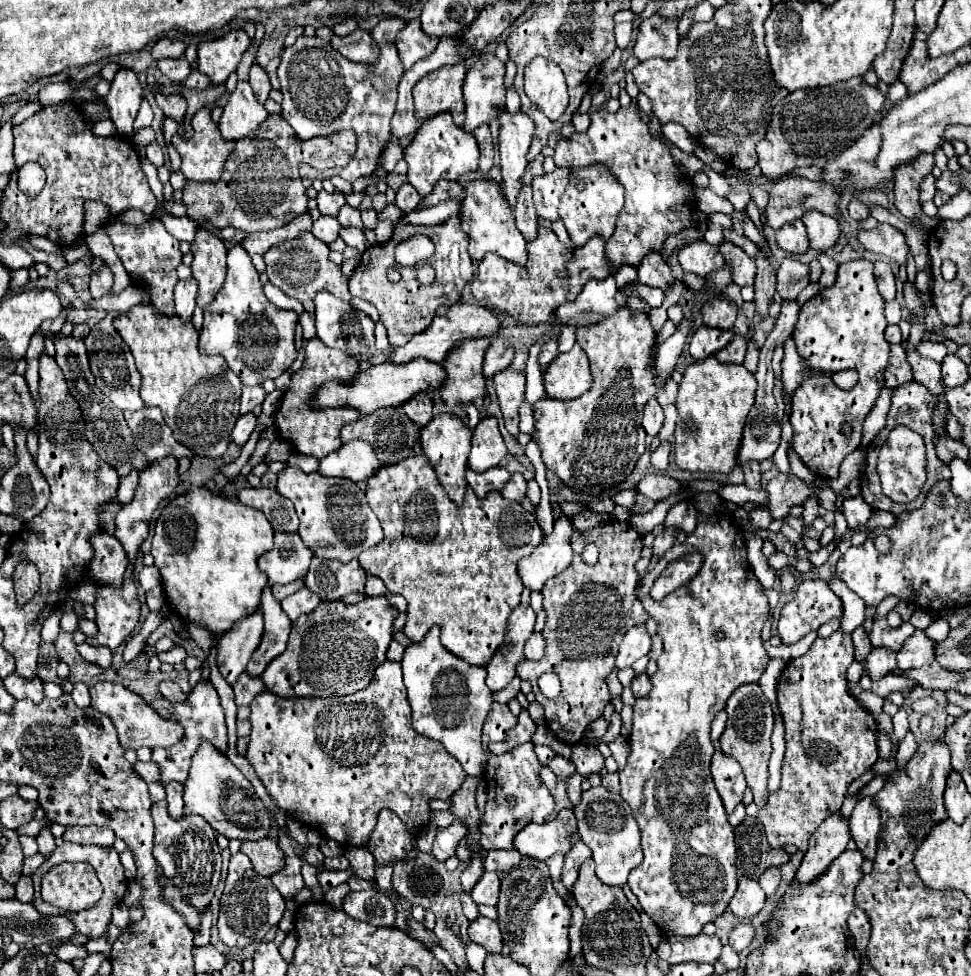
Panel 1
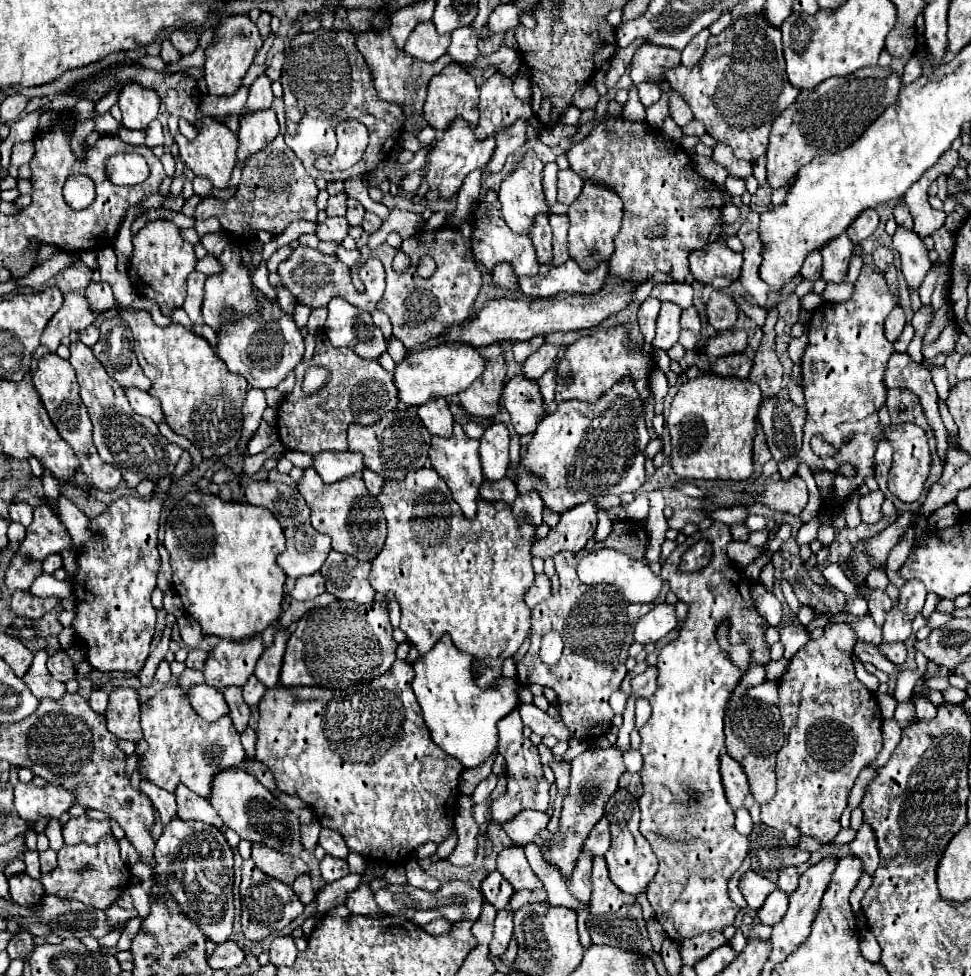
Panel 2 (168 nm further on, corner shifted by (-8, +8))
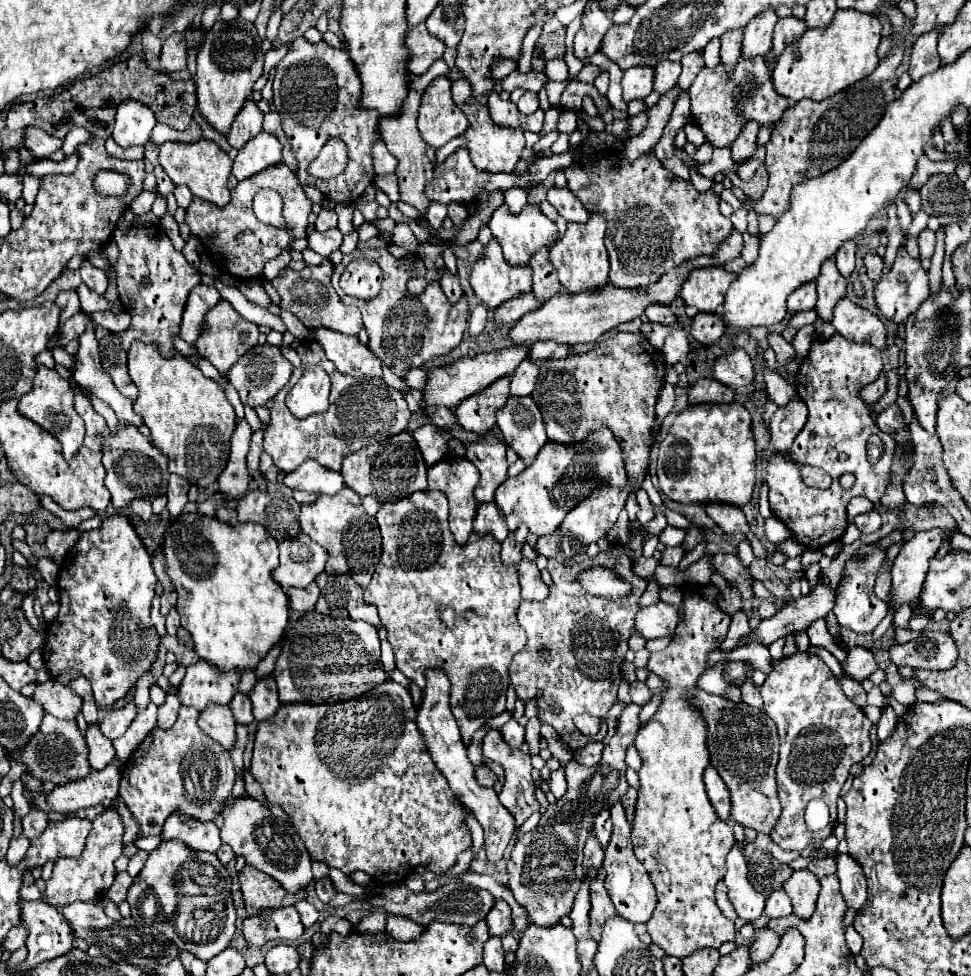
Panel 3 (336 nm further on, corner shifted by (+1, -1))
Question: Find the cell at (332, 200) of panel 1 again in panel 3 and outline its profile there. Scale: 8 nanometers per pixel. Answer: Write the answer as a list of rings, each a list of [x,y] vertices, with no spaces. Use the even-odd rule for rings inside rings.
[[[321,210],[319,216],[317,216],[317,222],[315,222],[315,230],[319,232],[325,232],[329,228],[335,228],[337,226],[337,216],[335,216],[335,210]]]

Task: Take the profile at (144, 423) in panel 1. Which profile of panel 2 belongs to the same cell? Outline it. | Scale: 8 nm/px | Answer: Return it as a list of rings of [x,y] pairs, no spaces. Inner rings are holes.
[[[126,387],[124,395],[128,397],[128,401],[130,401],[130,405],[132,405],[132,409],[136,413],[150,417],[154,423],[164,419],[162,409],[160,409],[160,401],[156,401],[152,395],[148,395],[148,393],[144,393],[144,391],[136,389],[136,387]]]

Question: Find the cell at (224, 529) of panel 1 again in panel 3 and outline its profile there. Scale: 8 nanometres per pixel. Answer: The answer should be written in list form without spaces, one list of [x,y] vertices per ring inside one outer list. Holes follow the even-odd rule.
[[[181,514],[163,534],[165,572],[171,578],[179,600],[177,612],[181,626],[191,634],[197,656],[205,662],[213,662],[221,670],[245,670],[255,668],[259,660],[279,642],[289,618],[289,600],[283,588],[271,578],[271,570],[279,566],[277,540],[255,522],[227,524],[205,514]]]

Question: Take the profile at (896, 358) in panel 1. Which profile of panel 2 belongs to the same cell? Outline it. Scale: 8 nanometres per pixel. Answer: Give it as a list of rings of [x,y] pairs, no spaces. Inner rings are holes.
[[[894,353],[884,373],[884,385],[886,389],[908,389],[918,395],[926,413],[926,421],[936,437],[936,453],[944,463],[948,451],[948,435],[938,413],[938,405],[936,405],[938,395],[930,371],[924,369],[922,365],[916,365],[906,353]]]

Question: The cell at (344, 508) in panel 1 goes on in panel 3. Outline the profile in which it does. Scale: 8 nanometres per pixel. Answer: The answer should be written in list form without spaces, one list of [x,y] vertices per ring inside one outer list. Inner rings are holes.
[[[345,486],[335,496],[319,496],[311,504],[301,504],[299,522],[301,532],[329,552],[329,560],[325,564],[327,574],[351,574],[361,588],[369,584],[381,552],[381,534],[375,518],[361,506],[361,496],[357,492]]]

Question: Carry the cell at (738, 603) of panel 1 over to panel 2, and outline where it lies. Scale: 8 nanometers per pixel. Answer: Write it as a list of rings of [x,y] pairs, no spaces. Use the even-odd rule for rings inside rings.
[[[712,523],[710,529],[698,531],[690,535],[682,545],[676,547],[672,553],[670,565],[678,567],[680,557],[684,551],[694,545],[696,541],[706,539],[714,547],[712,561],[700,569],[700,571],[680,571],[680,569],[666,569],[666,561],[662,567],[662,575],[654,575],[650,567],[644,561],[636,561],[628,557],[626,553],[620,553],[616,549],[598,549],[588,555],[584,555],[578,563],[578,577],[586,585],[598,585],[608,583],[614,585],[628,601],[636,603],[650,603],[656,599],[662,587],[662,579],[668,581],[670,589],[676,593],[680,601],[688,605],[688,619],[684,621],[680,629],[680,637],[668,645],[664,645],[658,653],[658,691],[652,695],[652,717],[648,723],[640,729],[642,747],[640,753],[644,755],[644,769],[640,771],[644,793],[638,799],[642,821],[640,831],[652,845],[654,855],[658,857],[660,869],[648,887],[648,901],[654,909],[654,917],[664,927],[668,937],[672,941],[684,941],[694,935],[706,933],[706,931],[722,931],[728,925],[734,925],[734,919],[740,911],[738,905],[734,905],[728,897],[728,879],[736,869],[740,869],[746,853],[748,853],[748,837],[742,837],[734,829],[734,811],[730,803],[726,801],[722,779],[718,773],[718,755],[724,749],[724,711],[728,705],[728,697],[736,689],[736,685],[742,679],[742,671],[736,669],[726,651],[718,645],[716,631],[722,621],[728,621],[728,641],[730,643],[750,643],[754,647],[752,661],[756,663],[768,663],[768,647],[764,643],[764,631],[770,627],[766,619],[756,611],[756,605],[750,595],[750,581],[742,575],[742,571],[732,569],[732,561],[726,557],[726,545],[732,541],[730,529],[724,523]]]

